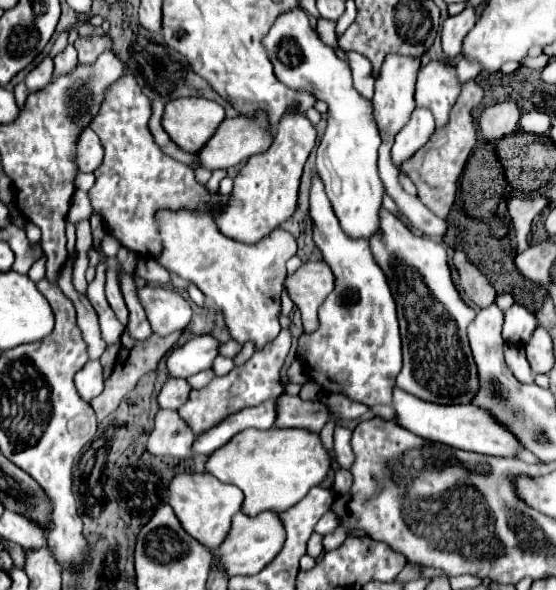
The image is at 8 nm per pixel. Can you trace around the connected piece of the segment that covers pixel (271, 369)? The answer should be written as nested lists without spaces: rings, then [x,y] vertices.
[[[283,329],[275,337],[275,341],[265,345],[265,349],[255,351],[255,355],[247,363],[235,367],[231,373],[227,373],[223,377],[215,377],[203,389],[193,389],[189,395],[189,401],[179,409],[179,415],[187,421],[187,425],[193,429],[195,435],[201,435],[201,433],[205,433],[205,429],[211,429],[213,425],[217,425],[217,421],[221,421],[245,407],[253,407],[253,405],[259,405],[261,401],[279,397],[283,393],[279,371],[289,353],[289,347],[291,347],[291,335],[287,329]]]

